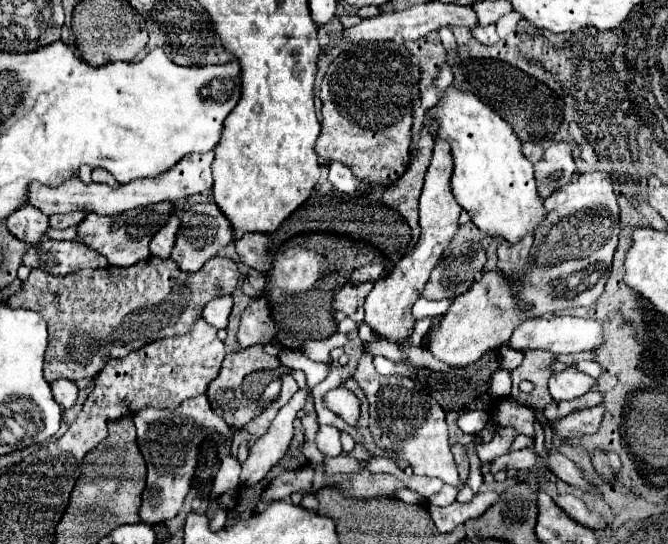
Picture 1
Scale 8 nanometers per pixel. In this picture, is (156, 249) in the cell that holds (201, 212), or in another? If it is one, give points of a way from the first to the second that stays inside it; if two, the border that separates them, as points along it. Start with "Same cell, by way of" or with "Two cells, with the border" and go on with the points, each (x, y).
Two cells, with the border (170, 258), (173, 246), (175, 245), (176, 233), (178, 232), (178, 229), (181, 225), (179, 215)

